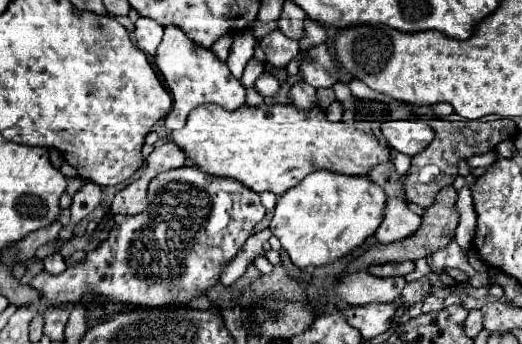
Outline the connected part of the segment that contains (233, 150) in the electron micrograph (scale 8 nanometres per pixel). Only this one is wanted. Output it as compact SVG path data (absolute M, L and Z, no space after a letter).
M201 104L199 108L191 110L185 128L171 132L171 142L187 156L193 166L199 166L203 174L231 178L253 192L261 194L269 190L277 196L297 186L307 174L315 170L333 170L347 176L367 176L371 166L389 160L389 148L375 138L371 132L371 122L359 122L359 132L349 130L343 122L329 122L319 106L313 110L299 110L291 104L261 104L255 108L241 106L229 112L219 104Z

